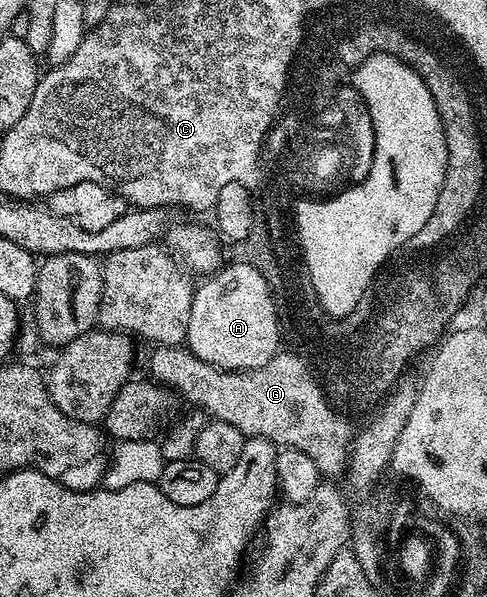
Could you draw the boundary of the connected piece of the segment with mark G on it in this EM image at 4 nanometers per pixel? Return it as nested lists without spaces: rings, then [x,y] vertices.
[[[158,345],[150,350],[148,376],[173,389],[182,402],[198,405],[214,421],[239,427],[246,438],[262,437],[274,446],[303,451],[322,478],[337,479],[333,477],[346,472],[355,429],[327,396],[322,382],[313,378],[304,356],[279,351],[263,367],[231,371],[203,363],[181,345]]]

